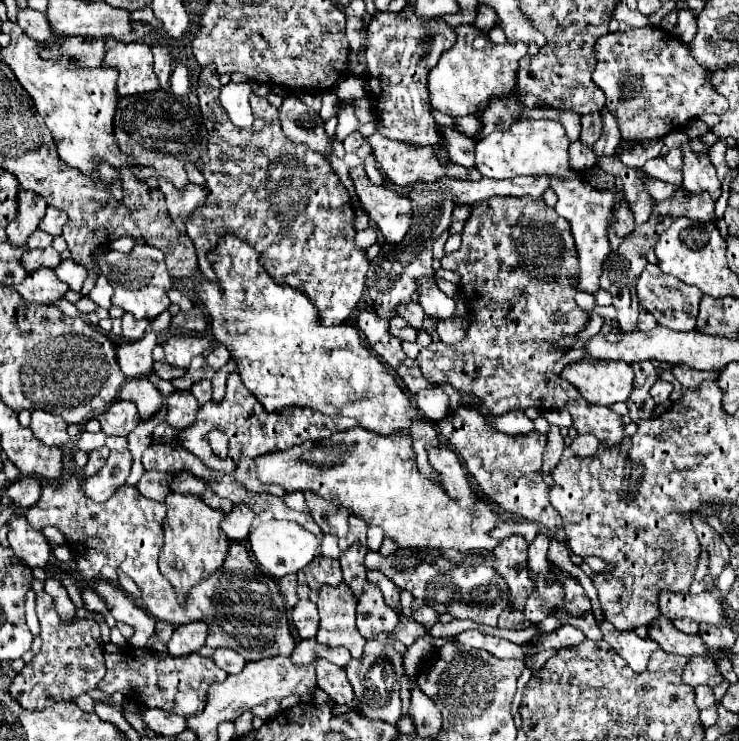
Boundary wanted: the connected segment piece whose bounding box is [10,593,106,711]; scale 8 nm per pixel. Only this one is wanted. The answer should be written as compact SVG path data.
M40 593L36 595L36 613L42 625L42 651L32 659L32 663L28 663L24 667L22 673L16 675L16 679L10 685L10 693L12 697L30 711L42 711L46 707L52 707L58 701L76 701L76 697L80 697L82 693L92 691L98 681L104 677L106 673L106 665L104 665L104 643L100 639L98 633L98 623L92 619L76 619L72 625L64 625L62 619L58 617L56 609L54 609L54 601L50 595Z

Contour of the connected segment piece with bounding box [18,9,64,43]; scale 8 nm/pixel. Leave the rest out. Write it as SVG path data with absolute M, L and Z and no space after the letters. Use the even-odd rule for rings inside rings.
M22 9L18 11L18 25L24 29L24 33L38 41L38 43L62 43L64 35L54 35L50 31L50 23L46 23L46 17L34 9Z

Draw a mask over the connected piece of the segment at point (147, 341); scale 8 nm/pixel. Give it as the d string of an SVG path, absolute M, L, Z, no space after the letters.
M164 311L154 319L154 327L140 341L118 343L118 363L128 379L140 379L152 373L152 349L168 333L170 319L170 313Z

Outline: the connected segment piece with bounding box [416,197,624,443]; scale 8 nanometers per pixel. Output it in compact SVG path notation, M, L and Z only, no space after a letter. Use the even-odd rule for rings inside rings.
M494 197L494 199L488 199L488 201L482 201L482 203L474 203L472 205L472 215L470 219L466 221L464 225L464 231L462 231L462 245L458 251L454 253L448 253L442 261L442 269L450 269L450 271L456 271L460 275L460 291L462 291L462 297L466 301L466 307L468 307L468 313L472 315L472 321L466 329L466 337L462 339L462 343L454 343L454 345L448 345L441 341L432 342L429 346L420 351L416 357L416 362L422 369L422 375L434 383L434 385L440 385L440 383L450 383L454 385L454 389L462 395L462 405L466 405L466 397L464 395L476 395L482 399L482 407L480 407L480 413L484 415L502 415L502 413L508 413L508 411L514 411L514 409L528 409L528 407L536 407L536 409L566 409L570 415L572 415L572 421L574 421L574 427L578 433L594 433L598 437L598 441L606 441L606 443L620 443L624 439L624 421L618 413L610 411L608 407L598 407L598 405L592 405L588 403L586 399L582 399L582 395L578 395L578 389L576 387L570 387L570 383L566 383L566 379L562 379L560 375L554 373L554 365L560 357L564 357L568 351L560 351L558 353L558 347L554 349L554 341L560 343L566 335L578 335L590 321L590 315L588 311L580 309L574 301L574 295L576 295L576 285L578 285L578 257L576 257L576 247L574 247L574 237L572 237L572 231L570 231L570 223L566 219L562 219L554 209L550 209L542 199L532 199L532 197Z

